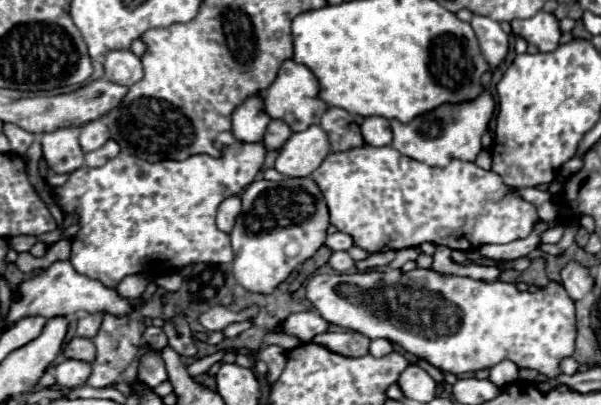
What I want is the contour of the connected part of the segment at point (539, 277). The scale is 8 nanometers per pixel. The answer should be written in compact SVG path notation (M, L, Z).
M543 257L531 259L531 265L521 273L521 281L525 281L527 285L537 285L537 287L547 285L549 279L547 279L545 267L547 267L547 261Z

